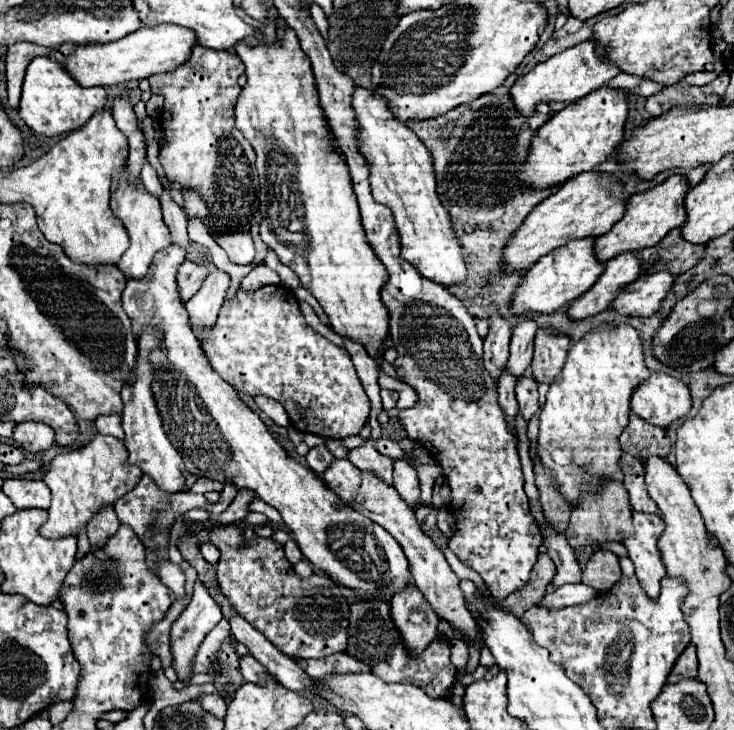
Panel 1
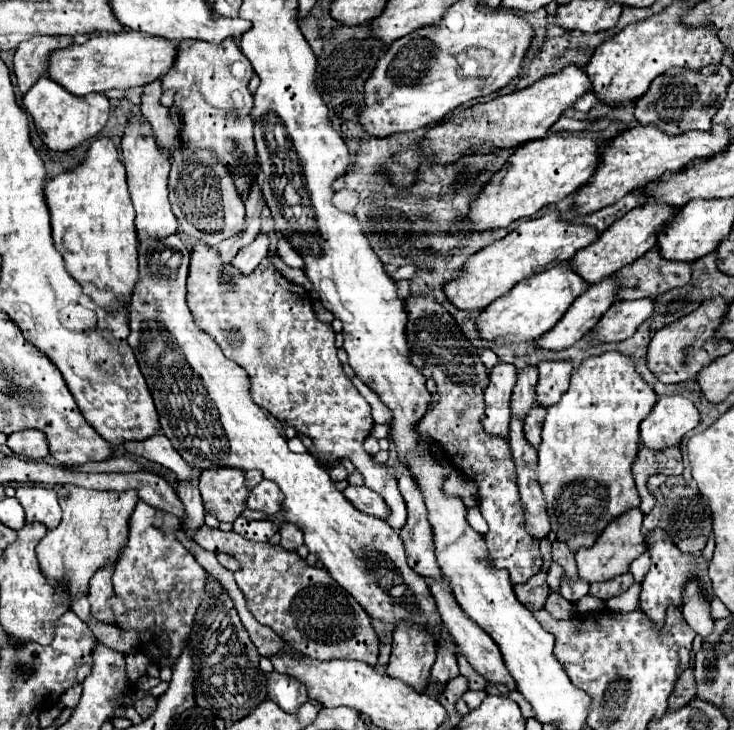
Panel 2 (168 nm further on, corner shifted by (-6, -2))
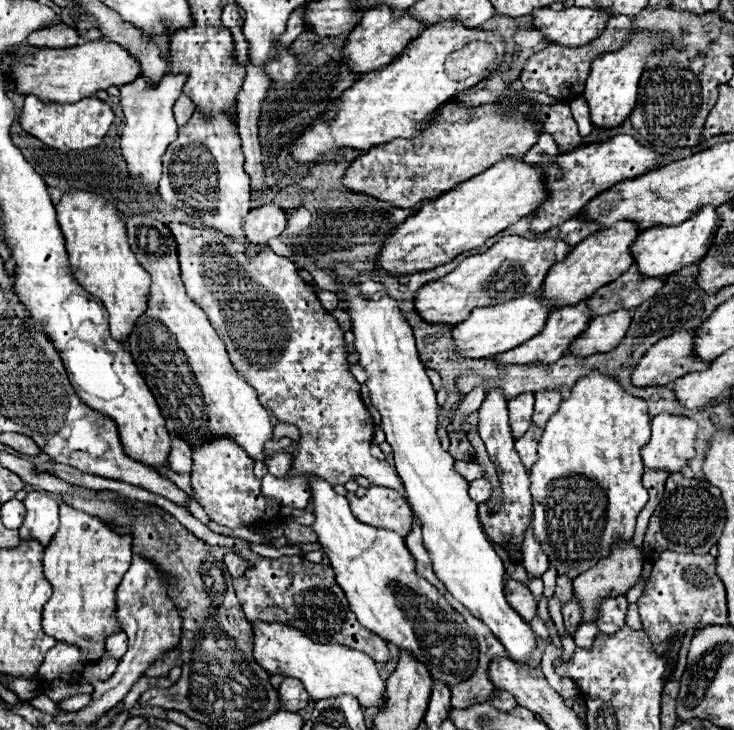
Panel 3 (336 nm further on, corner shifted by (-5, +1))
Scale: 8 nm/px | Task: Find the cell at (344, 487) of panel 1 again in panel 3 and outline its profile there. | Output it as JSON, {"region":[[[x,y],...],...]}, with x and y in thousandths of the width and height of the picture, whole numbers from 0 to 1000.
{"region":[[[505,666],[492,682],[484,674],[473,674],[473,685],[486,712],[511,723],[535,726],[549,737],[552,729],[557,729],[563,701],[549,677],[519,666]]]}

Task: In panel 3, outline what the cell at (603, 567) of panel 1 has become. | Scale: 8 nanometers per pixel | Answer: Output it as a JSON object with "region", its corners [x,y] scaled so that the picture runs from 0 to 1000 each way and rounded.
{"region":[[[851,814],[843,816],[830,816],[822,819],[816,827],[816,844],[813,844],[813,858],[824,868],[841,866],[851,855],[851,841],[854,841],[854,819]]]}

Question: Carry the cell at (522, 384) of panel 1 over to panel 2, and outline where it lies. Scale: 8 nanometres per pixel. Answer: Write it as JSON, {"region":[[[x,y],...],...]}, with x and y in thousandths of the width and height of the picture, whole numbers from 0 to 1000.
{"region":[[[730,555],[714,574],[714,596],[717,596],[719,607],[725,607],[728,615],[733,615],[733,610],[736,610],[736,590],[738,590],[741,571],[744,571],[744,560]]]}

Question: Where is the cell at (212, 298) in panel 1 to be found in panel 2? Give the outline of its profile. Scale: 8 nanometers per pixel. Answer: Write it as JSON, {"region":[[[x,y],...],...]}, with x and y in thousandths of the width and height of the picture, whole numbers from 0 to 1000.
{"region":[[[357,316],[341,336],[335,336],[319,355],[316,355],[316,363],[324,366],[330,374],[341,374],[346,371],[354,358],[365,349],[365,336],[368,336],[368,327],[365,322]]]}

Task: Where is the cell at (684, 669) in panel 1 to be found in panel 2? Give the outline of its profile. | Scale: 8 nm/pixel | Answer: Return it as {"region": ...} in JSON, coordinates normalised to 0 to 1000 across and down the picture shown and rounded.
{"region":[[[937,914],[935,919],[929,919],[929,925],[921,933],[921,941],[910,958],[910,971],[921,974],[924,968],[932,968],[935,963],[940,963],[948,952],[948,936],[946,936],[946,919]]]}

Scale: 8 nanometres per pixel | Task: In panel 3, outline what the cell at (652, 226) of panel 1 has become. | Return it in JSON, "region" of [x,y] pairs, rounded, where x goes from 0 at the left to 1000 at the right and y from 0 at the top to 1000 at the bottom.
{"region":[[[846,301],[832,312],[822,312],[800,323],[794,332],[789,332],[770,356],[753,362],[745,373],[745,381],[740,386],[740,411],[743,416],[762,422],[772,416],[786,416],[789,411],[802,408],[813,395],[830,389],[841,378],[846,378],[860,362],[862,362],[862,348],[860,348],[860,334],[871,323],[871,312],[860,301]]]}

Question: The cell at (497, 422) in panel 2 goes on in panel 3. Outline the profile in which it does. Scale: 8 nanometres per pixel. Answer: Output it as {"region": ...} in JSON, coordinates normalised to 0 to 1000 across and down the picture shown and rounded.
{"region":[[[672,532],[661,542],[661,548],[653,559],[650,589],[653,589],[655,603],[663,611],[663,619],[669,625],[674,641],[677,641],[677,649],[683,658],[683,679],[688,679],[688,685],[683,688],[683,696],[677,696],[677,701],[666,701],[663,690],[653,690],[655,718],[658,718],[666,740],[672,740],[674,745],[683,745],[683,734],[693,734],[693,740],[699,740],[699,745],[710,748],[710,729],[715,729],[715,723],[721,721],[721,707],[723,707],[721,649],[699,614],[702,603],[699,603],[699,595],[693,586],[693,573],[691,573],[691,545],[683,532]]]}

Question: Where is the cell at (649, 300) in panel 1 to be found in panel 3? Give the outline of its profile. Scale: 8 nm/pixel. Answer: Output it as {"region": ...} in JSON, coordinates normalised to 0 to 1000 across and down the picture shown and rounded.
{"region":[[[846,422],[824,433],[813,433],[802,441],[800,452],[792,460],[786,460],[786,466],[781,466],[778,479],[786,482],[789,488],[830,482],[849,466],[857,444],[860,430],[854,422]]]}

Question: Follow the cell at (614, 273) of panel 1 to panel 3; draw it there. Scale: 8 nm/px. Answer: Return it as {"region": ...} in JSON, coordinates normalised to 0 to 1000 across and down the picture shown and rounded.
{"region":[[[792,411],[789,416],[781,416],[781,419],[767,419],[767,422],[756,422],[751,430],[748,430],[748,441],[743,444],[740,455],[726,460],[723,466],[713,468],[710,474],[693,479],[693,482],[685,482],[685,485],[677,485],[674,493],[680,499],[723,499],[723,496],[740,496],[740,499],[753,499],[756,493],[762,493],[778,474],[778,468],[800,449],[802,438],[805,438],[805,425],[802,425],[802,416],[800,411]]]}

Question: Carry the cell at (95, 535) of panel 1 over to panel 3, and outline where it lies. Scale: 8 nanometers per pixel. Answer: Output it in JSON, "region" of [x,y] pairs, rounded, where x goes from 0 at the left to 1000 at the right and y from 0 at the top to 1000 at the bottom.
{"region":[[[168,863],[146,871],[143,877],[143,888],[157,899],[157,901],[165,901],[170,893],[173,893],[173,871]]]}

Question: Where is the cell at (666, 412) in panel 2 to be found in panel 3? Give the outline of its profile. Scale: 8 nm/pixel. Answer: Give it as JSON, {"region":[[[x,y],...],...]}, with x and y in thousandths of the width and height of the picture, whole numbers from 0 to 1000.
{"region":[[[901,564],[890,573],[887,581],[890,592],[887,592],[887,603],[873,614],[873,625],[879,638],[892,641],[892,644],[909,644],[909,647],[925,647],[925,641],[947,625],[947,595],[950,595],[950,578],[939,570],[928,570],[928,567],[911,567],[911,564]]]}

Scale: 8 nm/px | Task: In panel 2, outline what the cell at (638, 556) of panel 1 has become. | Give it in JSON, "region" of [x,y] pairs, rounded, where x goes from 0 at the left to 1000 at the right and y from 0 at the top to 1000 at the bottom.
{"region":[[[891,725],[886,733],[891,733],[891,744],[883,752],[886,763],[888,763],[888,779],[880,788],[877,799],[875,799],[875,812],[872,812],[872,837],[880,840],[880,845],[896,859],[902,862],[905,845],[907,845],[907,834],[921,829],[929,832],[929,804],[935,804],[935,793],[940,793],[940,788],[951,788],[951,793],[956,793],[956,810],[962,810],[962,821],[970,823],[973,812],[967,804],[967,793],[965,793],[965,768],[956,760],[937,760],[929,758],[907,733],[907,727],[902,725]]]}

